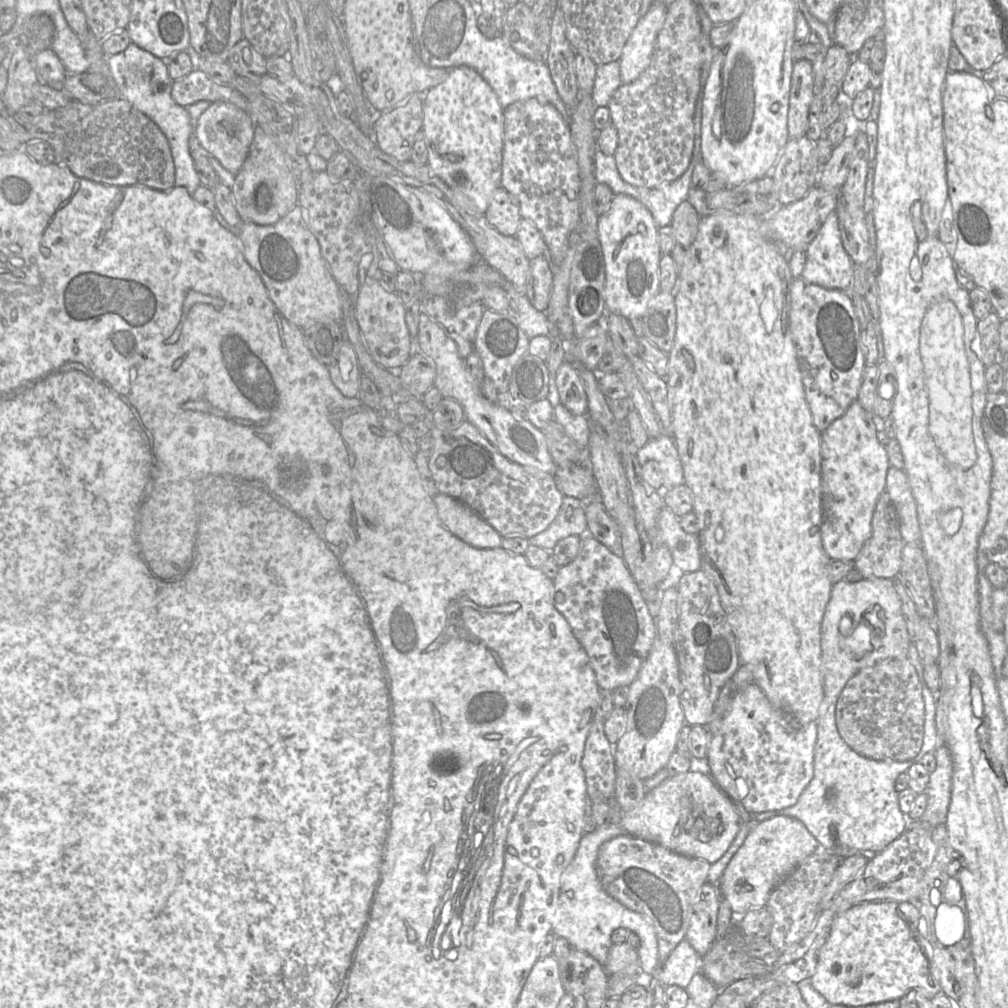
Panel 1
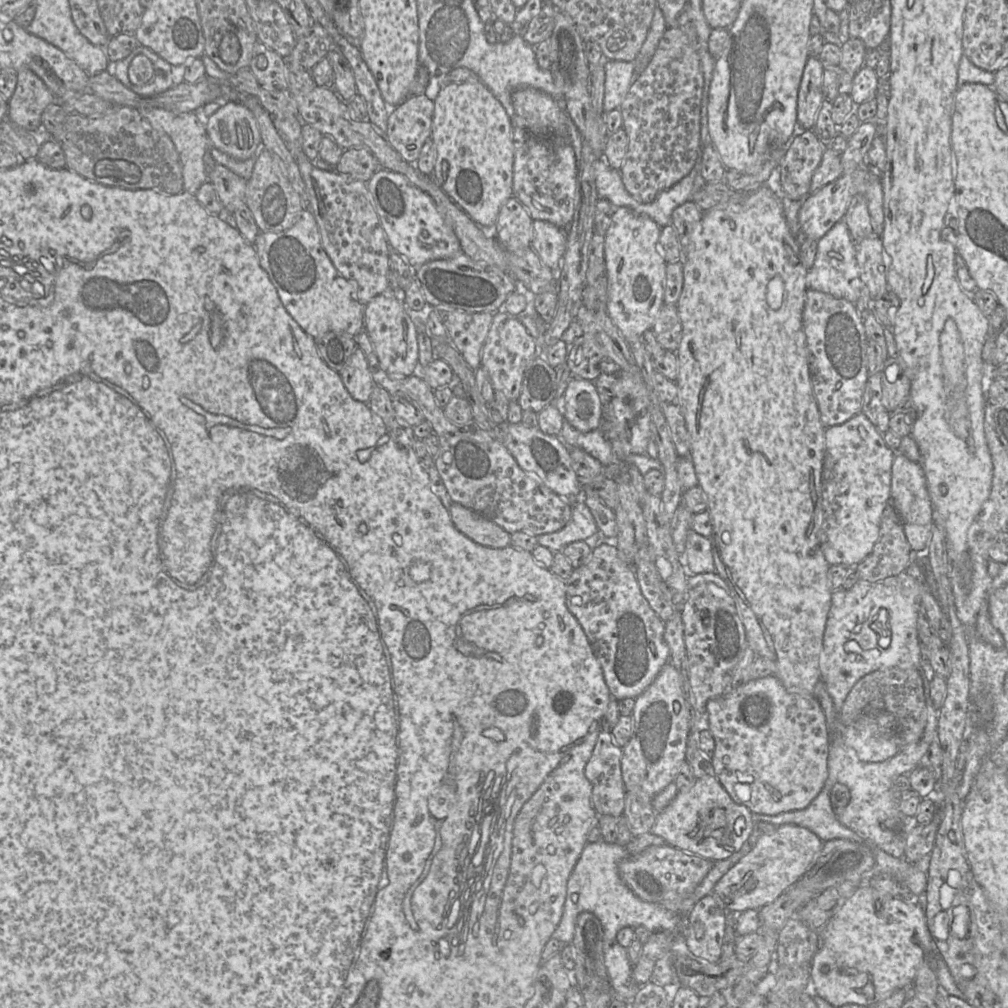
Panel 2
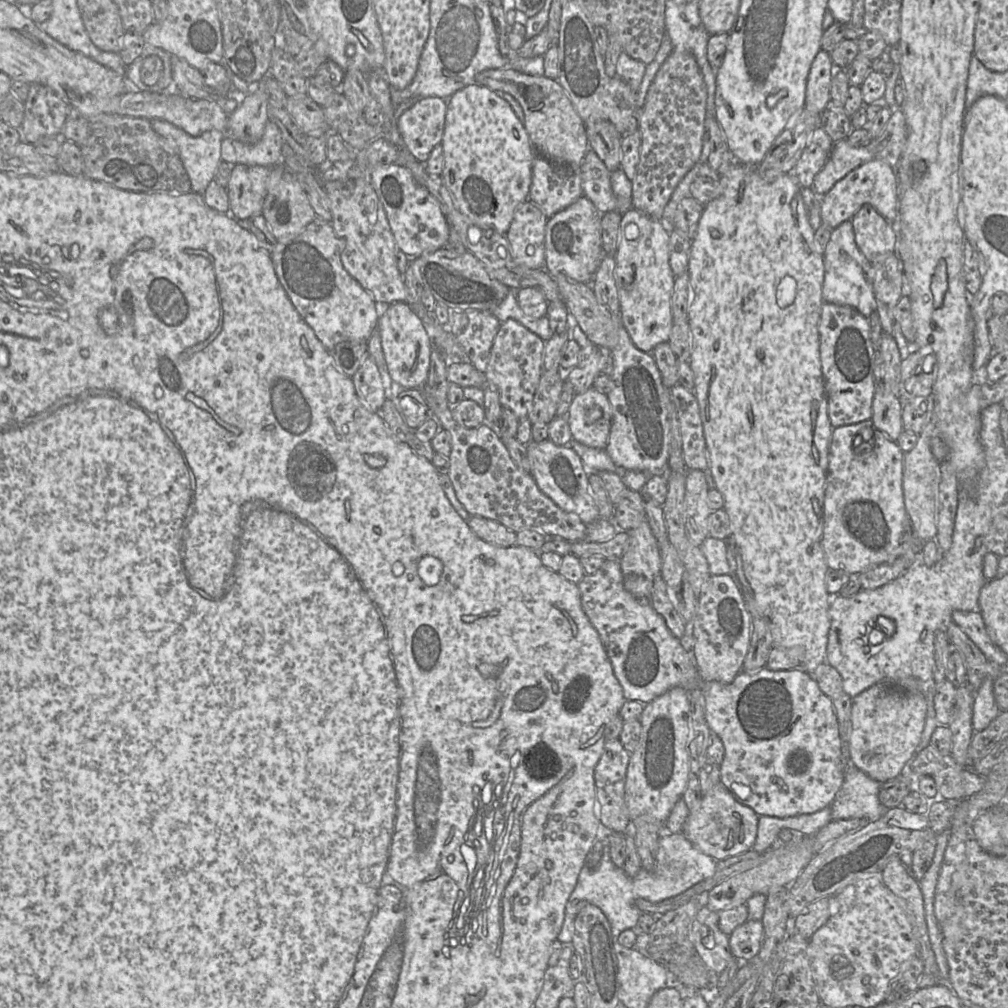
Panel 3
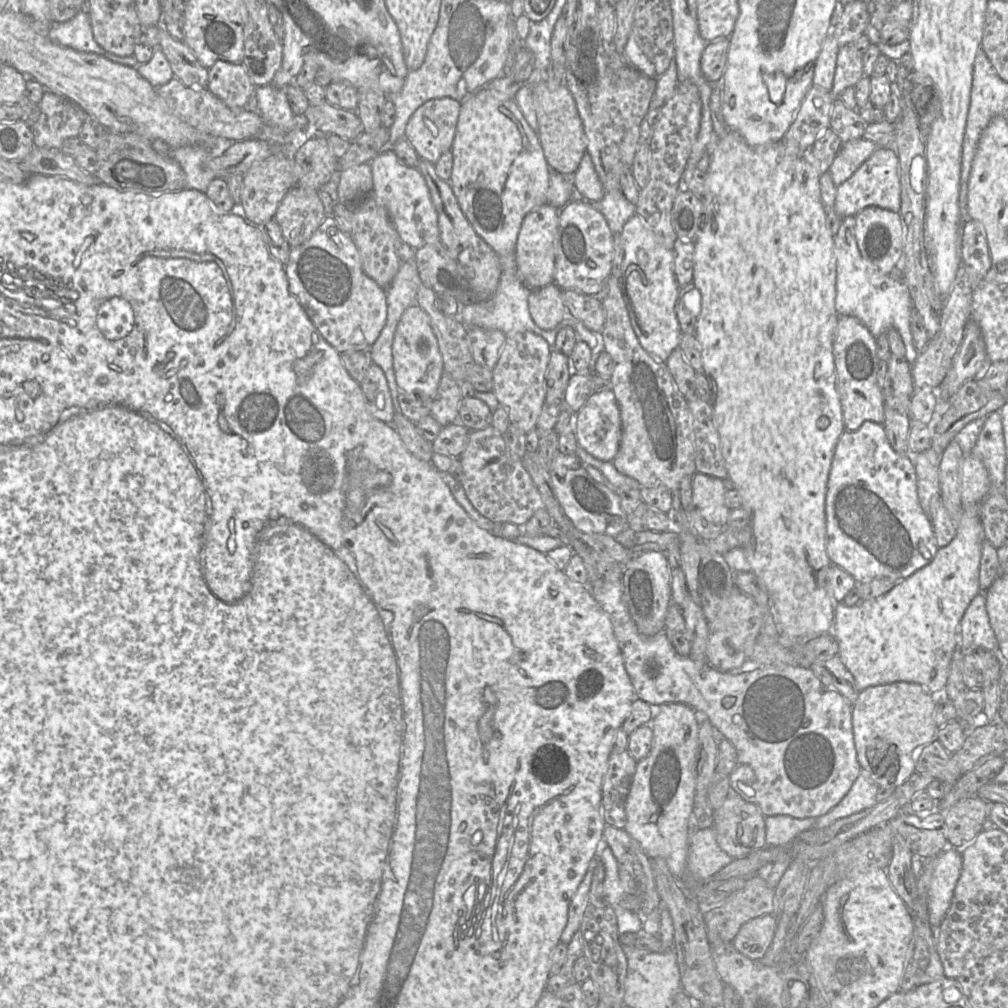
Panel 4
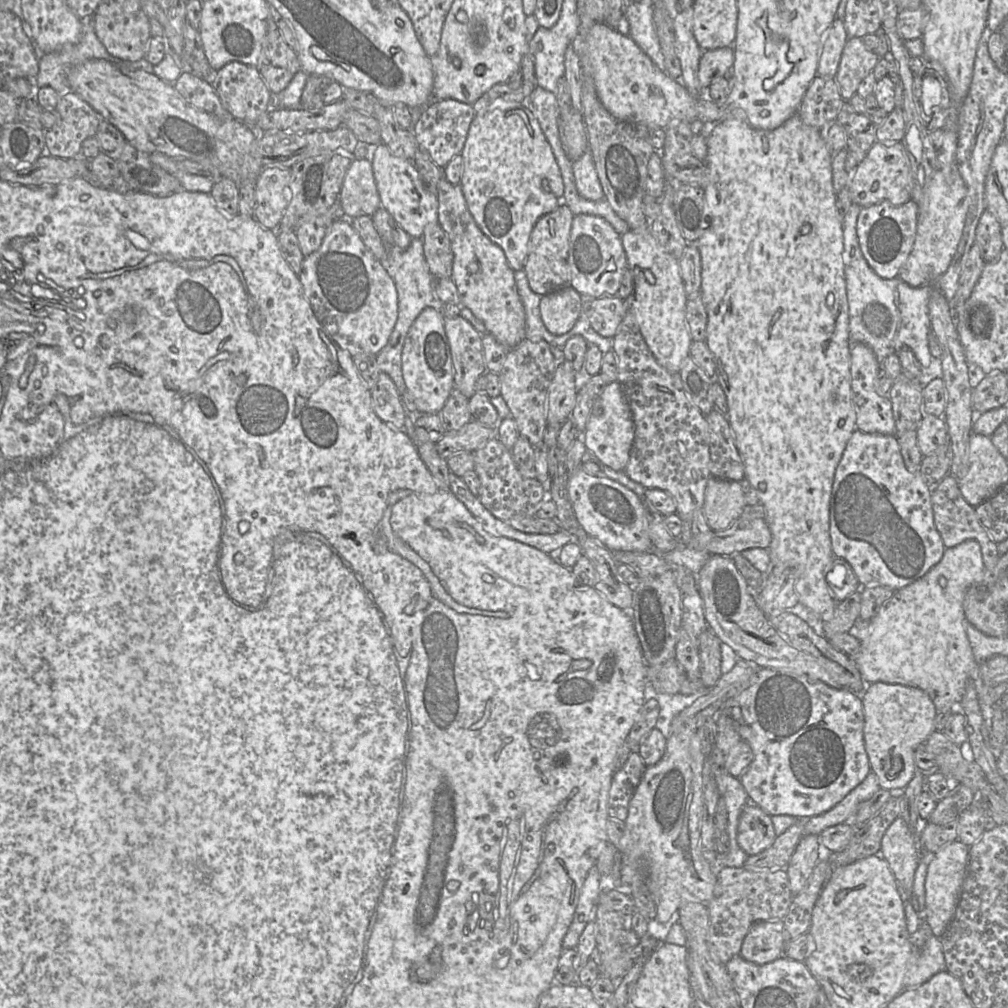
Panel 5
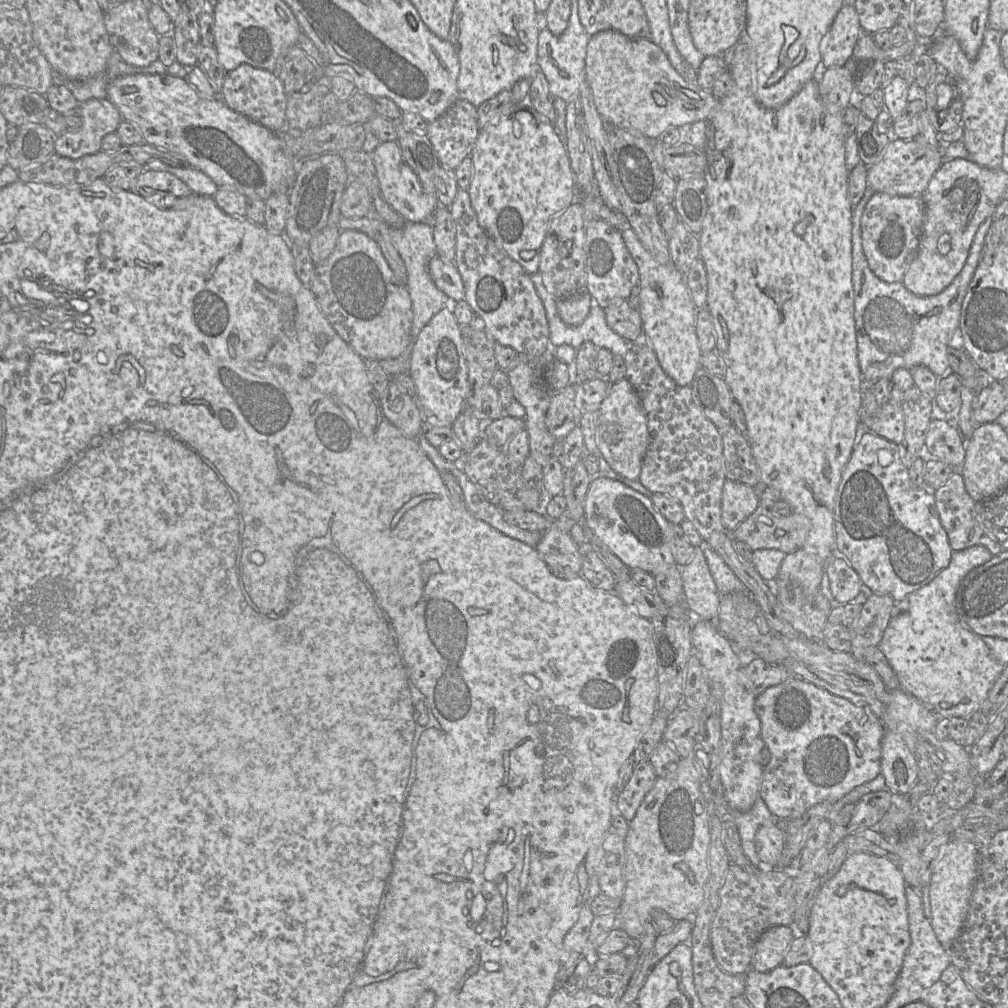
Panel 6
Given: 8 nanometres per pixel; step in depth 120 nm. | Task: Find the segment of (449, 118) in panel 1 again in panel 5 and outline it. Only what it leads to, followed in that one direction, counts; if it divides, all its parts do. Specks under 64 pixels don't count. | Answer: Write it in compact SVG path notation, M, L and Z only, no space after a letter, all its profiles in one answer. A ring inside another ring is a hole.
M495 102L484 112L475 112L460 154L464 170L460 185L477 225L502 248L510 267L524 270L531 232L537 221L562 202L564 183L550 144L534 114L519 102Z

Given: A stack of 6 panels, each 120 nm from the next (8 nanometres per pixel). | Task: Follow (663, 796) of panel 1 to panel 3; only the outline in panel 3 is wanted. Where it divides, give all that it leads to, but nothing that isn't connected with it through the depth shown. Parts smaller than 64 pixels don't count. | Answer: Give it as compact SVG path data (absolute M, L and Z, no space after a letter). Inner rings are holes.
M722 784L703 795L696 810L689 812L682 834L702 853L716 861L737 856L753 848L759 816L748 806L737 801Z

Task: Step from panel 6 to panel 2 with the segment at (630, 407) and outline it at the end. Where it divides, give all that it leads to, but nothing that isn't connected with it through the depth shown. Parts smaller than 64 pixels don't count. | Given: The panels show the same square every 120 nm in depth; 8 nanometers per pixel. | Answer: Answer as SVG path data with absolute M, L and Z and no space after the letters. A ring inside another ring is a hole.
M571 378L564 393L562 415L581 432L599 429L603 422L604 398L592 381Z

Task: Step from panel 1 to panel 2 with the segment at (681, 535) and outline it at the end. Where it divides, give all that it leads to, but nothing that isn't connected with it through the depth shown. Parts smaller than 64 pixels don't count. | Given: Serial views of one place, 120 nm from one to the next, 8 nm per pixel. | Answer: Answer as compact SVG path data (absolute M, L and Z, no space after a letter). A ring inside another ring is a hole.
M690 529L686 537L682 560L691 574L715 572L712 538L704 537Z

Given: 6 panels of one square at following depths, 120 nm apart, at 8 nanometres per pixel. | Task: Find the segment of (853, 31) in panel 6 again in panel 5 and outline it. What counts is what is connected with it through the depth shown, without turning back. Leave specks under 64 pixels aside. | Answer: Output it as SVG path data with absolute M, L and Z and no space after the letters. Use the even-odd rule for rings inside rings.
M835 18L820 38L818 47L818 76L835 78L842 52L848 39L843 19Z

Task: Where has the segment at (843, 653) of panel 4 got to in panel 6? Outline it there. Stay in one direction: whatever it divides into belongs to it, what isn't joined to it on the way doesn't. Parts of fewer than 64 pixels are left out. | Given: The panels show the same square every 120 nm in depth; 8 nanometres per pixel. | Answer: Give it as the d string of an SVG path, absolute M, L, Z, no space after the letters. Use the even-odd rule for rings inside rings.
M982 545L953 551L949 565L931 582L895 603L878 646L894 670L900 688L928 706L938 719L962 717L969 720L1006 666L995 659L982 637L964 624L956 611L956 593L961 582L971 570L988 562L992 557L992 553Z

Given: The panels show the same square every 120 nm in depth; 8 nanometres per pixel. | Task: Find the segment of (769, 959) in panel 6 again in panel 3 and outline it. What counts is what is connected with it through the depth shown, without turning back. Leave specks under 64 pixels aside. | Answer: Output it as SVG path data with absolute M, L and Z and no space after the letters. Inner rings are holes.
M747 920L729 936L729 947L733 957L742 963L752 960L759 952L764 935L761 920Z

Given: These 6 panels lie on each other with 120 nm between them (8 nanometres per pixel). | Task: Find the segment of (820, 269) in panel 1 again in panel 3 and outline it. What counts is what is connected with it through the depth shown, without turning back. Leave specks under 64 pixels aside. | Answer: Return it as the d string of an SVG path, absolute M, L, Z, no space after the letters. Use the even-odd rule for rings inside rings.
M851 219L833 229L823 259L825 275L822 296L824 302L853 307L866 318L874 313L877 303L872 285L872 268L856 245Z

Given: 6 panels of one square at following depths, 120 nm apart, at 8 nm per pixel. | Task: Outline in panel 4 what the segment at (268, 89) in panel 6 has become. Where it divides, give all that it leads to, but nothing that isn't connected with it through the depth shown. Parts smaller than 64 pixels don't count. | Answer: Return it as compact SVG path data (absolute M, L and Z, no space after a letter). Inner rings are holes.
M223 60L208 69L207 88L227 106L247 110L256 90L243 66Z

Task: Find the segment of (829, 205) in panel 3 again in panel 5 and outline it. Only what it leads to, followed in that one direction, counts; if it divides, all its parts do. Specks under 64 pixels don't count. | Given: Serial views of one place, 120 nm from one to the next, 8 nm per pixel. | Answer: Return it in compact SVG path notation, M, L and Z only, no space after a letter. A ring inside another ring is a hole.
M876 142L864 160L851 173L847 188L853 204L857 204L862 208L883 201L900 206L912 200L912 172L910 160L903 143L882 144Z

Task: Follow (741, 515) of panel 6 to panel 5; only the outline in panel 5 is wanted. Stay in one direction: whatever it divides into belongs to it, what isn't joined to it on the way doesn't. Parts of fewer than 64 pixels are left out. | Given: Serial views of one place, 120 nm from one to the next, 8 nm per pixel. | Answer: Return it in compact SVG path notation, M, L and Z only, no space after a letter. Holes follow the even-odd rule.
M710 477L702 508L710 529L725 530L742 515L746 506L745 485L749 484L746 481Z

